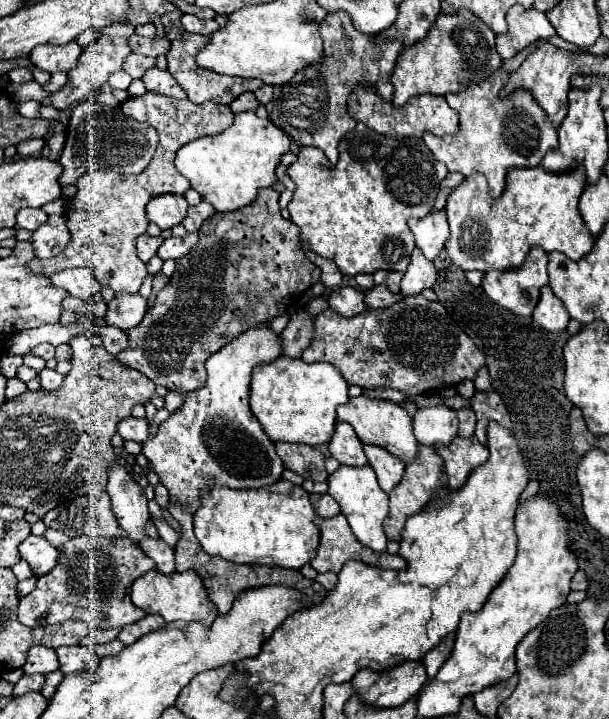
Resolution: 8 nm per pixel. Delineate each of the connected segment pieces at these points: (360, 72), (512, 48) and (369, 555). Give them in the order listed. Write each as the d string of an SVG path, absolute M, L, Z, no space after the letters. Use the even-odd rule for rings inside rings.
M328 13L320 25L320 37L324 39L324 61L298 71L290 83L276 89L276 97L270 109L270 121L286 131L300 147L312 145L326 153L330 167L338 161L340 139L354 129L354 119L346 111L346 101L356 87L374 89L384 101L392 101L394 87L390 73L400 53L400 43L384 43L374 47L374 35L364 35L352 29L350 15ZM346 37L352 39L354 49L346 51Z
M516 5L506 13L506 21L508 33L496 37L496 51L504 61L512 59L516 53L530 47L536 41L536 37L556 35L546 15L536 9L526 11L520 5Z
M336 515L336 517L330 517L330 519L324 519L324 517L316 517L316 523L320 523L320 531L322 531L322 537L320 537L320 547L318 547L318 555L310 561L310 565L318 571L318 573L326 573L326 571L332 571L332 573L338 573L342 569L342 565L350 559L356 559L356 561L362 561L366 565L372 565L372 567L380 567L380 569L394 569L394 571L404 571L406 569L406 561L400 557L400 555L390 555L390 553L376 553L364 545L360 545L356 541L356 537L352 535L350 527L348 527L348 521L344 515Z

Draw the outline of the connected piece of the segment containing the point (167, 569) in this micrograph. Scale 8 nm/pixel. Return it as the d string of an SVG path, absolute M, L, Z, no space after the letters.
M144 537L140 541L140 549L154 559L156 569L164 575L174 573L174 549L170 549L162 539L152 539L152 537Z

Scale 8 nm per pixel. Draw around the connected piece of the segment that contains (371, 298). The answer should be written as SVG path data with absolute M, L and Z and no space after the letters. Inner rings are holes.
M376 285L376 287L372 287L370 291L366 291L366 295L364 295L364 303L366 303L366 307L372 307L372 309L378 309L378 307L390 307L390 305L394 305L396 301L400 301L404 295L402 293L390 293L388 291L388 287L384 287L384 285Z

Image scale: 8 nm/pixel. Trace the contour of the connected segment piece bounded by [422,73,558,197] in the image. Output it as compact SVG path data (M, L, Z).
M492 73L488 79L482 81L482 85L470 85L468 91L446 95L448 105L454 111L458 111L458 115L460 115L458 133L454 137L436 137L432 133L424 133L424 137L422 137L426 147L434 153L434 157L438 161L442 161L448 167L448 171L458 171L464 177L468 177L476 171L486 175L492 197L500 197L504 193L508 169L540 165L542 157L550 149L556 149L556 141L558 141L556 131L546 123L546 113L540 109L540 105L536 105L534 97L528 95L528 91L514 91L512 95L508 95L508 99L500 99L500 91L502 91L502 75Z

